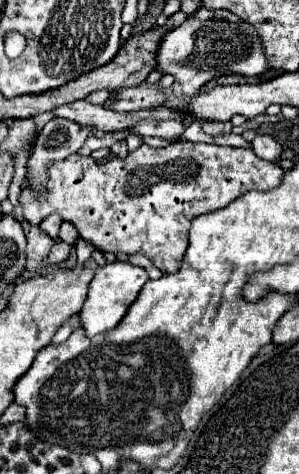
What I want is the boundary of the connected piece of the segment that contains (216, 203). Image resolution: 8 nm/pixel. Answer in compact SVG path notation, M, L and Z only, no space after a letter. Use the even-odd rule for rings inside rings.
M173 142L165 148L151 148L147 144L129 152L125 160L117 156L109 156L101 162L91 156L73 154L65 160L51 162L47 166L47 188L45 194L33 194L31 186L23 186L19 194L19 202L23 206L23 214L31 224L39 224L47 214L59 214L63 220L71 222L79 236L91 242L101 252L111 254L135 254L141 252L163 272L173 274L179 270L183 254L187 250L189 226L191 220L211 212L225 208L235 198L249 190L269 190L279 186L283 170L273 164L257 158L251 148L229 148L215 144L193 144L193 142Z

